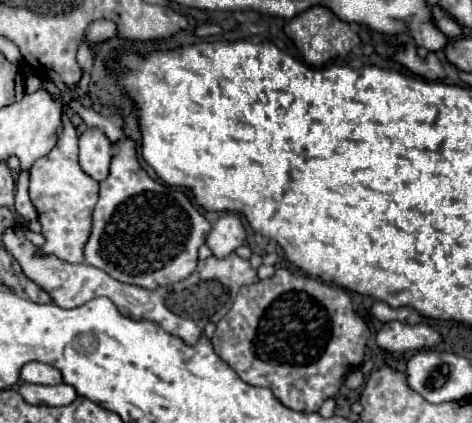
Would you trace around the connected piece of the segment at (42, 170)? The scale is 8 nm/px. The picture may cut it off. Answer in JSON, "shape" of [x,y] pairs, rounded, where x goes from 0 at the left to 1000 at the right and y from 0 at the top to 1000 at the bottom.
{"shape":[[[131,272],[131,314],[127,314],[119,343],[110,348],[110,357],[102,366],[85,371],[64,400],[64,475],[72,480],[72,489],[81,499],[81,522],[89,532],[85,551],[97,565],[97,574],[85,579],[76,589],[76,598],[114,603],[127,617],[140,617],[153,626],[178,622],[178,579],[182,579],[182,570],[191,560],[191,541],[195,541],[195,499],[208,475],[208,433],[195,428],[195,418],[186,418],[165,390],[165,314],[140,272]]]}

